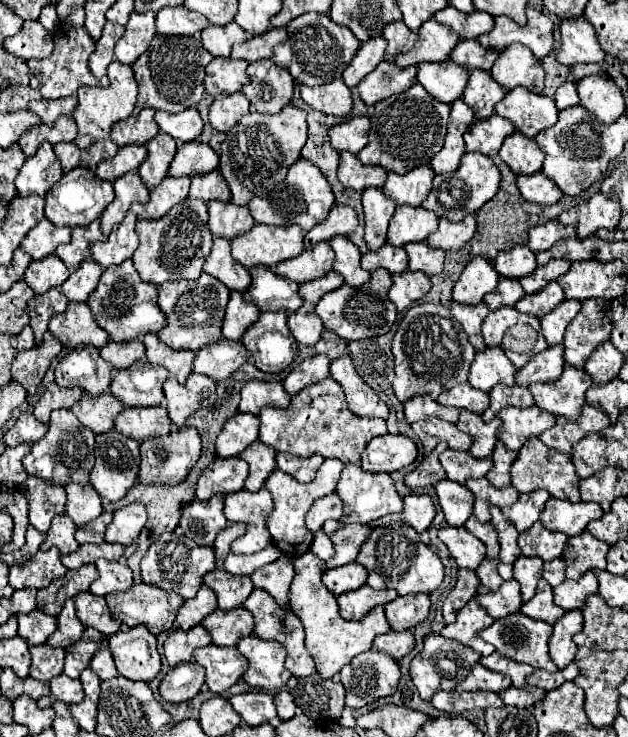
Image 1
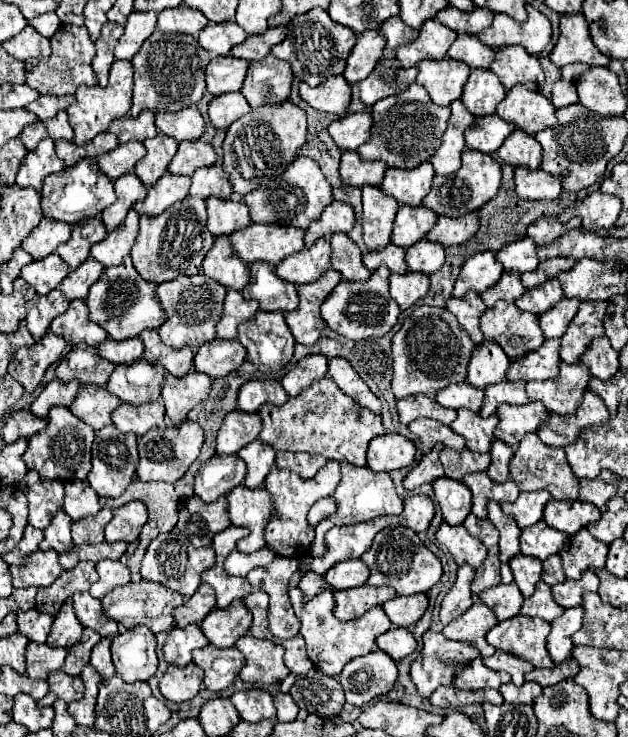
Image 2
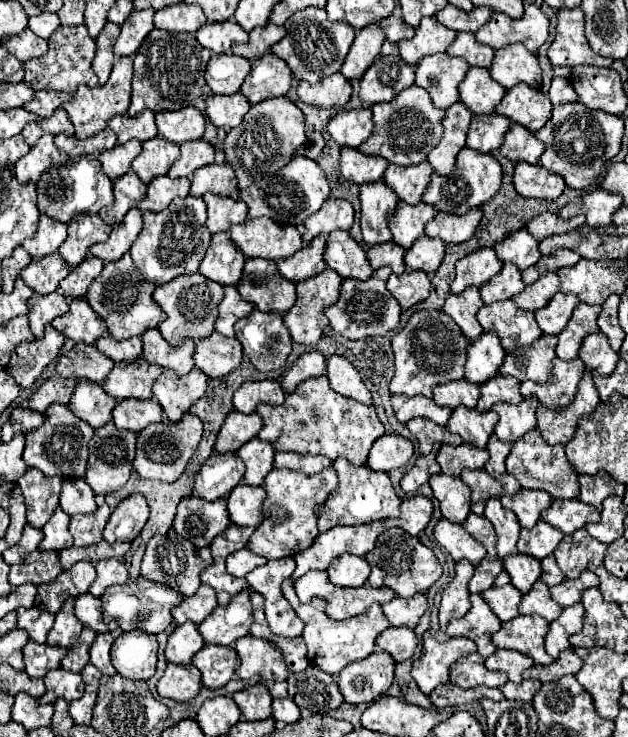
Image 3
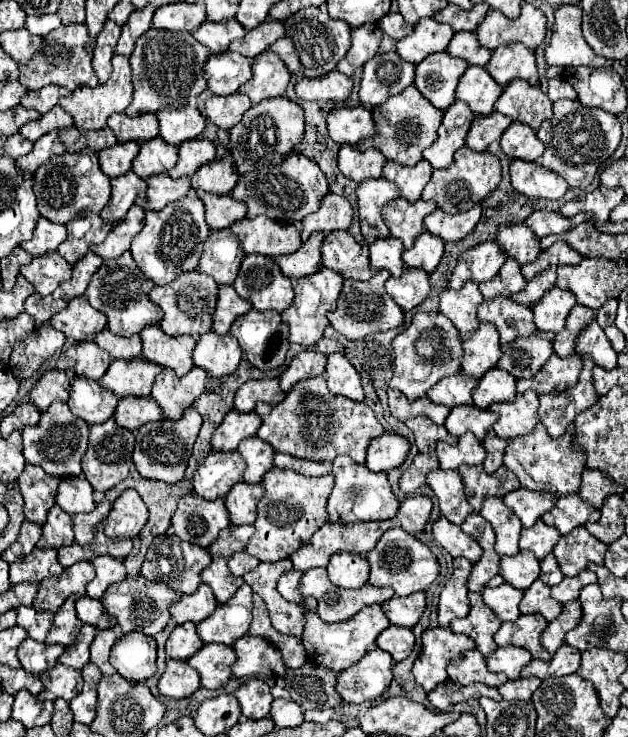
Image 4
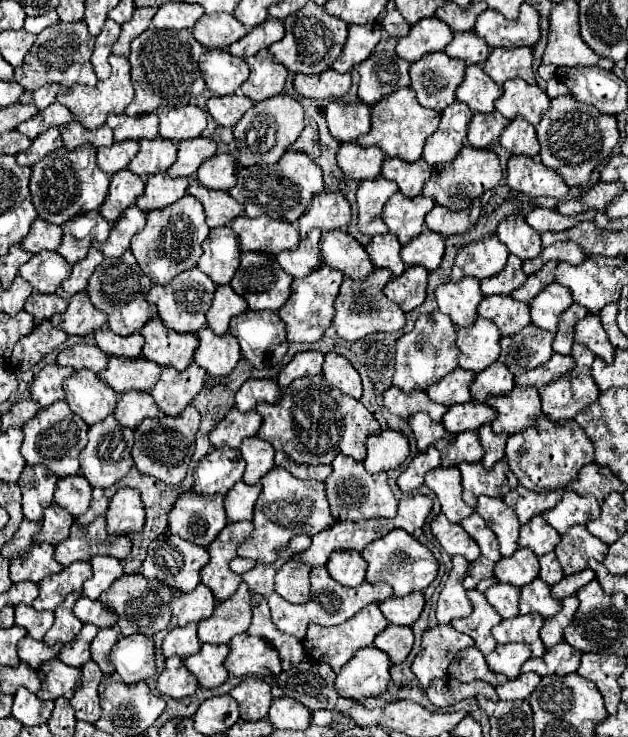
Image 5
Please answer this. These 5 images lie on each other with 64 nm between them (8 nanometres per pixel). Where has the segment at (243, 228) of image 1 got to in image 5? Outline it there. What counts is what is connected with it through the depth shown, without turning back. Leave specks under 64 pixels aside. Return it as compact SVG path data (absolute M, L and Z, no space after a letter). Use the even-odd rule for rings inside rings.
M190 180L188 192L204 204L206 224L210 228L230 226L244 212L244 206L238 204L236 200L232 200L232 196L228 192L212 192L208 188L200 188L200 184L196 184L196 180Z

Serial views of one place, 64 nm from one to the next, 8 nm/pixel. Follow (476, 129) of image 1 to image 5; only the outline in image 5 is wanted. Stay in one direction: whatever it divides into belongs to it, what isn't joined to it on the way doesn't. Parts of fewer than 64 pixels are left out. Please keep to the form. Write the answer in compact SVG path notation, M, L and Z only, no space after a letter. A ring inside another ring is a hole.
M492 112L492 114L474 114L468 126L468 144L474 148L488 148L498 136L500 132L506 128L510 120L506 120L500 112Z

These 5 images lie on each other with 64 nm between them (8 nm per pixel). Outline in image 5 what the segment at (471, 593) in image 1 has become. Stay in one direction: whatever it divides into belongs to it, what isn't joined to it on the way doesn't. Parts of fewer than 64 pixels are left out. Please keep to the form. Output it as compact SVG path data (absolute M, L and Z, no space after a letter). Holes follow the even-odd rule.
M454 556L450 576L436 604L436 618L438 618L438 624L442 626L450 624L454 618L464 618L472 612L472 604L466 598L466 590L462 586L466 572L468 572L468 560L464 556Z

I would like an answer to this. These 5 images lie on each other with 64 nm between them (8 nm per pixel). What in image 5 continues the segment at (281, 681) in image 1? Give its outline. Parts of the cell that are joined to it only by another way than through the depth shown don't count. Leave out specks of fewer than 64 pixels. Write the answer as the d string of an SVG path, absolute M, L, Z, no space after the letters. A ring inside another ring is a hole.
M238 634L230 642L226 668L232 676L278 676L282 672L278 652L258 636Z

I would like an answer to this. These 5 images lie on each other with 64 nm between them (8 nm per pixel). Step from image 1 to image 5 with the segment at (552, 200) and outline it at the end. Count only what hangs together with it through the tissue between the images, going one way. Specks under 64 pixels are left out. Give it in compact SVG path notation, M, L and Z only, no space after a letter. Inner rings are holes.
M512 156L508 160L508 186L534 198L548 196L562 200L568 194L568 186L558 172L528 156Z

